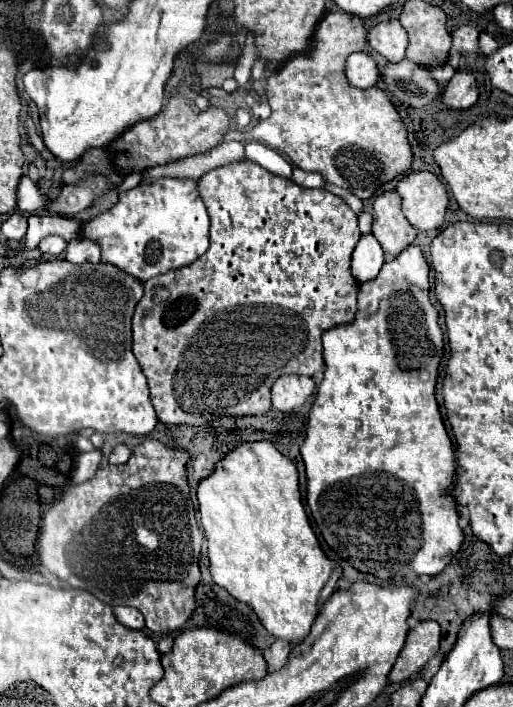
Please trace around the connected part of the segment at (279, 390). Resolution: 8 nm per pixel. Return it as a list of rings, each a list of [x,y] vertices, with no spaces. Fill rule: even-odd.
[[[283,375],[275,381],[271,389],[273,397],[273,407],[287,413],[293,411],[295,407],[301,407],[311,393],[315,391],[313,379],[306,375]]]

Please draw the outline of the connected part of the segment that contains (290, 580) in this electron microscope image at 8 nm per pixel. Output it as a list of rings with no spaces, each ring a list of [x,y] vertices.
[[[271,441],[241,443],[215,465],[209,477],[199,481],[197,501],[201,525],[207,535],[209,569],[213,581],[227,589],[237,601],[251,605],[271,635],[287,639],[289,643],[301,641],[309,633],[321,605],[335,591],[335,585],[341,577],[341,567],[325,557],[311,529],[301,503],[295,463],[279,453]]]

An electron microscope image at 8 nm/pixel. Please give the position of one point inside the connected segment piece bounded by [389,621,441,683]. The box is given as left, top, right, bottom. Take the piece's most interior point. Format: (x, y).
(422, 642)

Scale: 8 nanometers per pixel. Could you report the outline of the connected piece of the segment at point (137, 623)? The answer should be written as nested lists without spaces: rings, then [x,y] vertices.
[[[113,607],[113,615],[117,617],[117,621],[121,625],[125,625],[127,629],[133,629],[133,631],[141,631],[145,627],[145,621],[143,621],[143,615],[133,609],[133,607]]]

